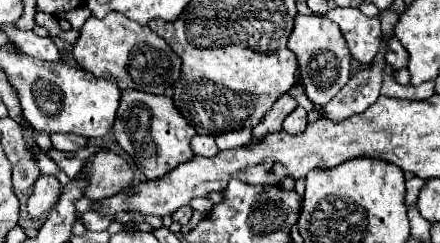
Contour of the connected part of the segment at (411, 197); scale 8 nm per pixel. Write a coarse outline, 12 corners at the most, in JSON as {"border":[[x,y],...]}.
{"border":[[424,179],[406,181],[406,205],[418,201]]}

